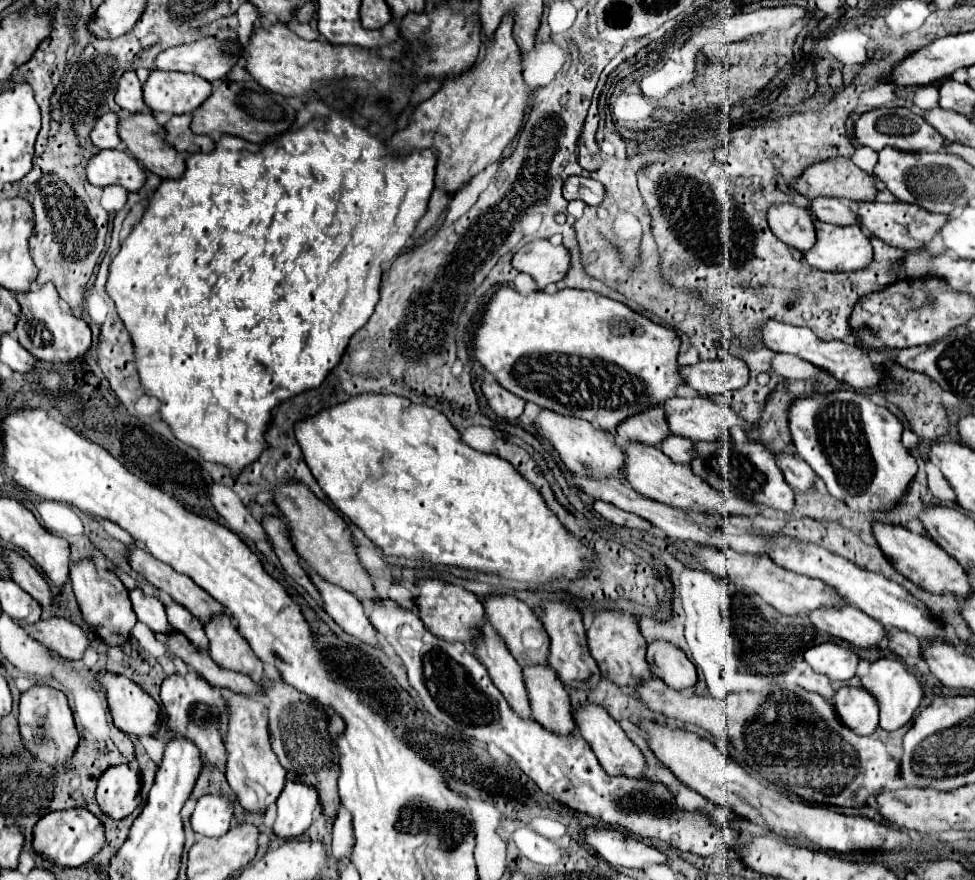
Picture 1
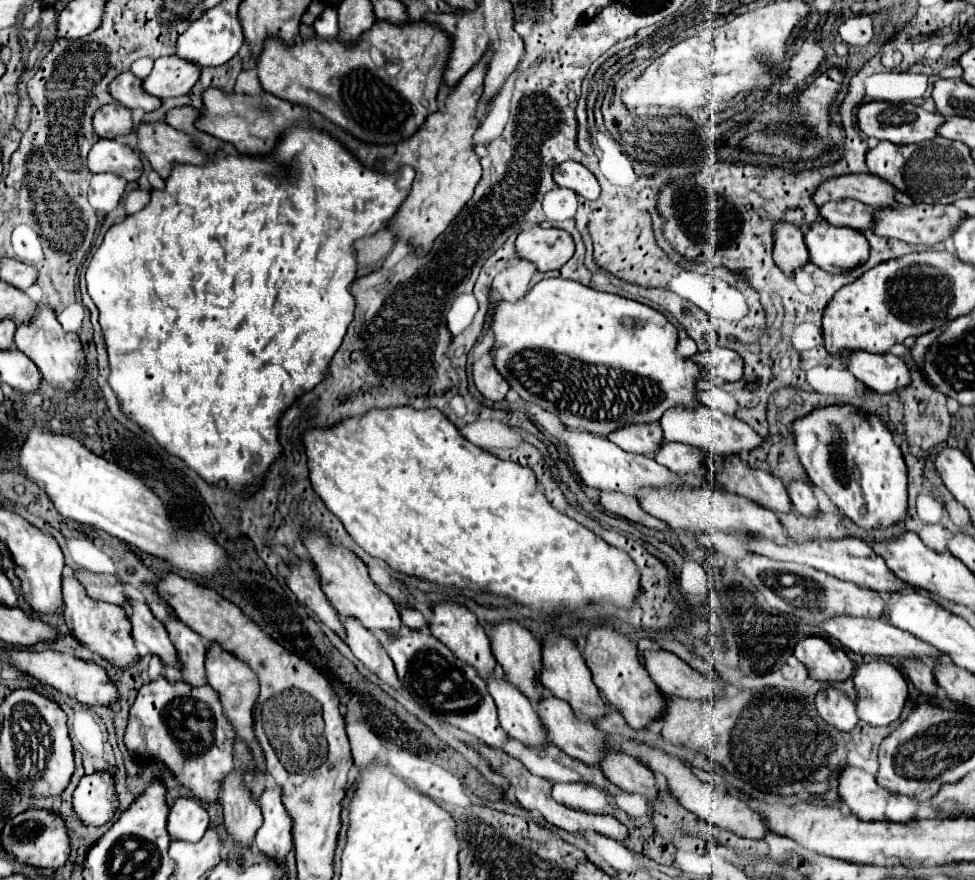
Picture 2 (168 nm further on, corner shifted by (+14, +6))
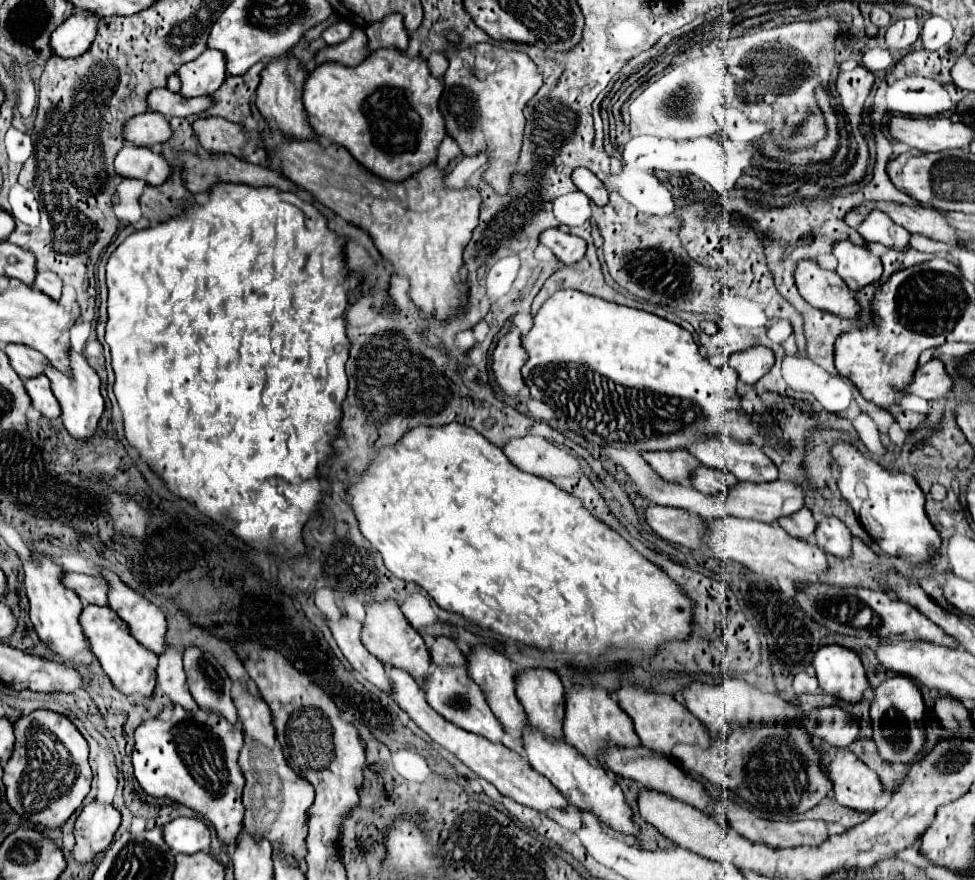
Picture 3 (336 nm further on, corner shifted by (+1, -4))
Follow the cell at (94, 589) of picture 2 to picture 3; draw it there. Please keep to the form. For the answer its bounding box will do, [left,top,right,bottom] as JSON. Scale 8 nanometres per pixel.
[63,573,107,605]

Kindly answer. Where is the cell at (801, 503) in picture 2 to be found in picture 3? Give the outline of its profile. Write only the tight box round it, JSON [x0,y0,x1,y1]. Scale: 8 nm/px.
[815,517,851,557]

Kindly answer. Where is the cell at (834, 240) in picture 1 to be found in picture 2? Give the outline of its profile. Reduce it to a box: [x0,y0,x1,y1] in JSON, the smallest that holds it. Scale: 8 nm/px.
[804,219,870,273]

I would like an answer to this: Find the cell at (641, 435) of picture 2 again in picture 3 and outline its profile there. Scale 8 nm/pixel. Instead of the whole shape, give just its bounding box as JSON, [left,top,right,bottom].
[643,451,699,483]

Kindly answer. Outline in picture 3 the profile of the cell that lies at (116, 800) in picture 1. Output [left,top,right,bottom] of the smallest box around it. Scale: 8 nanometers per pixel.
[73,801,121,863]

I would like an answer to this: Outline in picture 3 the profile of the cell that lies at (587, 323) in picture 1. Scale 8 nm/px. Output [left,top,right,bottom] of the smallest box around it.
[521,289,763,453]

